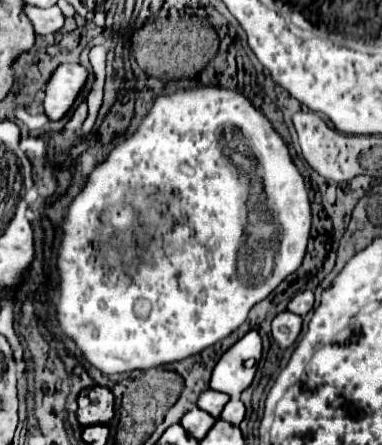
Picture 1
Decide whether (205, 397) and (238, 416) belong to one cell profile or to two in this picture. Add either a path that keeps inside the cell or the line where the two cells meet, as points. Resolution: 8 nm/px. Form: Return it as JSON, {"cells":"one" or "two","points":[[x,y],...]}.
{"cells":"two","points":[[219,419],[222,410],[224,409],[224,406],[231,400],[231,397]]}

